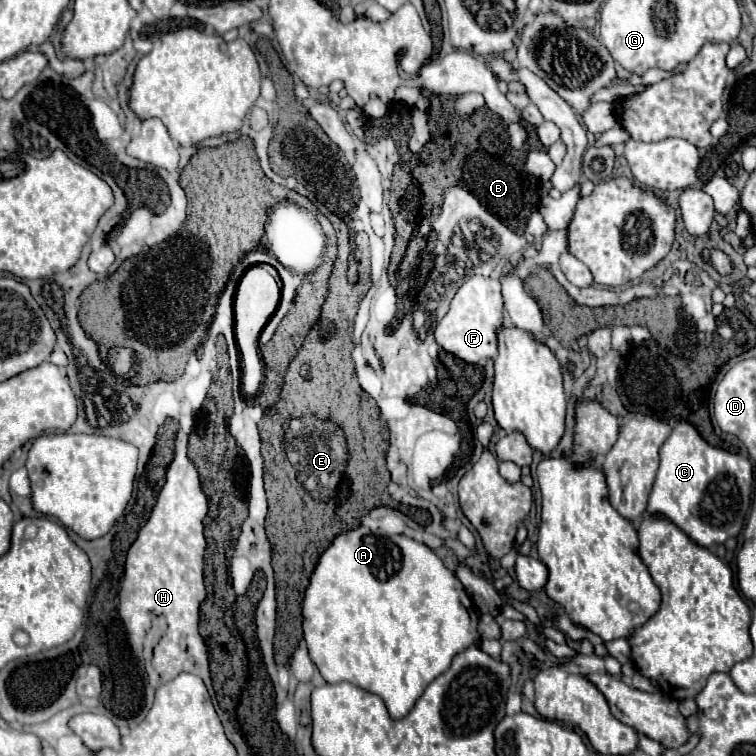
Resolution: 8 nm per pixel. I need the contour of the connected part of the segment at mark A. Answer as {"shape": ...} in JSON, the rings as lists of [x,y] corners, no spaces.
{"shape":[[[359,525],[357,529],[353,531],[347,531],[345,535],[339,535],[331,547],[321,555],[313,575],[311,575],[311,581],[309,581],[309,587],[305,591],[305,601],[303,601],[303,633],[305,633],[305,643],[307,643],[307,649],[309,649],[309,657],[311,661],[317,665],[319,673],[323,675],[323,679],[327,683],[341,683],[341,681],[347,681],[355,687],[361,687],[369,693],[375,693],[379,695],[385,705],[387,705],[387,711],[393,719],[403,719],[415,705],[415,701],[423,695],[425,687],[435,679],[439,677],[441,673],[445,673],[449,667],[451,667],[451,661],[457,653],[465,651],[467,647],[471,645],[477,645],[479,641],[479,631],[477,631],[477,623],[479,623],[479,611],[475,607],[475,603],[469,599],[469,595],[465,593],[463,585],[459,583],[459,579],[443,565],[443,561],[423,543],[411,539],[411,537],[405,537],[405,535],[385,535],[383,531],[379,533],[371,533],[365,525]]]}

